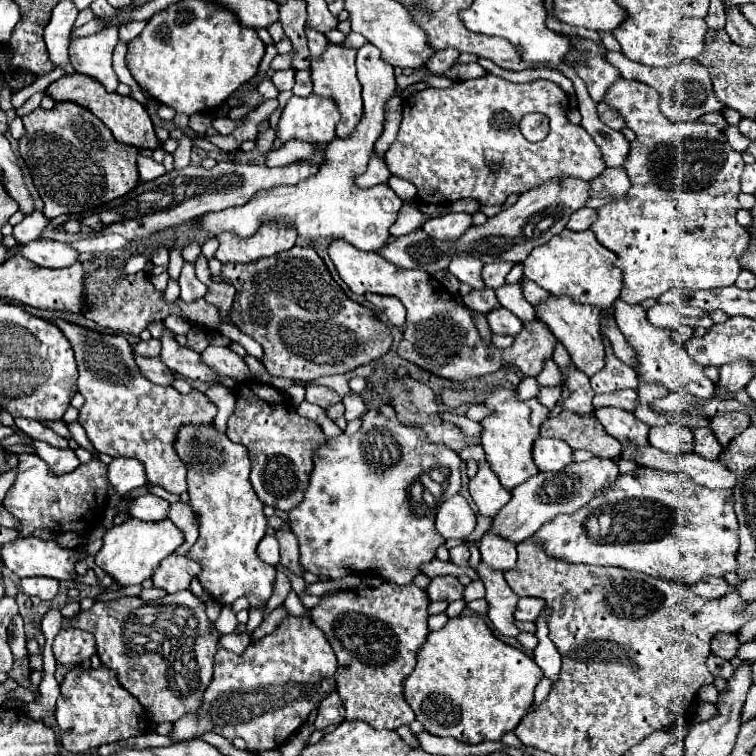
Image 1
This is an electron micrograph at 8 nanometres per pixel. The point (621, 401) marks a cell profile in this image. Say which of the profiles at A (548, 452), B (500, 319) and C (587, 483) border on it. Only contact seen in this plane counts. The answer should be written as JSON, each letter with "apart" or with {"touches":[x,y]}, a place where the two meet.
{"A":"apart","B":"apart","C":"apart"}

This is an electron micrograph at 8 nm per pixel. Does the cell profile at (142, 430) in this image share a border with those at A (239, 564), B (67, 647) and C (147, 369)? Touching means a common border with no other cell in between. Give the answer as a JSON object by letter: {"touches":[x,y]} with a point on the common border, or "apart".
{"A":{"touches":[176,452]},"B":"apart","C":{"touches":[143,375]}}

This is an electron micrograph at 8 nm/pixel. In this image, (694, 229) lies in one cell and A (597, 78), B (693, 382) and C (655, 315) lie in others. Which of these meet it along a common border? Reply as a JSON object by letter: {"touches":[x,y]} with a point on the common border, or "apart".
{"A":{"touches":[610,87]},"B":{"touches":[628,303]},"C":{"touches":[677,303]}}

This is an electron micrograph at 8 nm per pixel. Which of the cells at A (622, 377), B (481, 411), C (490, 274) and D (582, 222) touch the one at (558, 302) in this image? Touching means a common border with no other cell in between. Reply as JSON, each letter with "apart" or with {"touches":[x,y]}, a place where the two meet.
{"A":{"touches":[604,355]},"B":"apart","C":"apart","D":"apart"}

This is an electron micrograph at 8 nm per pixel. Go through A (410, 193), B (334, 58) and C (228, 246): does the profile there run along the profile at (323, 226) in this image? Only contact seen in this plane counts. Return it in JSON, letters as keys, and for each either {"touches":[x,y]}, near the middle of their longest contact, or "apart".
{"A":{"touches":[394,192]},"B":{"touches":[361,98]},"C":{"touches":[259,227]}}

